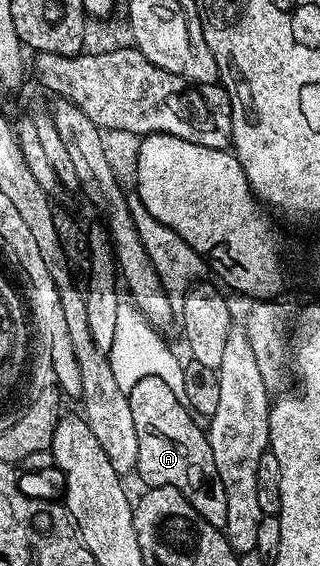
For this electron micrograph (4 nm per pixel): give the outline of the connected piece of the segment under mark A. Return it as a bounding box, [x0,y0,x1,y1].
[128,375,227,528]

